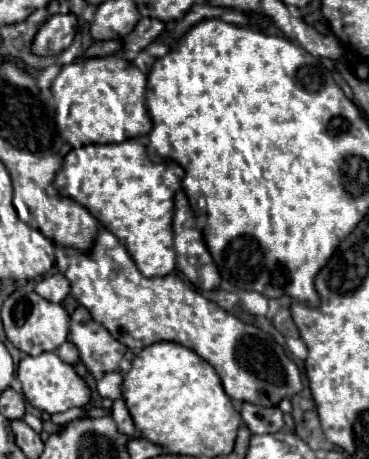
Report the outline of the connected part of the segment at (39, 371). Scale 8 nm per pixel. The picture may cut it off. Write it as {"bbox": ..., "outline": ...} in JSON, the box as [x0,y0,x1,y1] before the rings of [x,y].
{"bbox":[17,352,91,414],"outline":[[[43,352],[39,356],[21,358],[21,362],[17,366],[17,378],[21,382],[21,390],[23,390],[23,396],[27,398],[27,402],[47,414],[65,412],[75,406],[83,408],[91,398],[89,386],[85,384],[85,380],[81,376],[77,376],[73,366],[65,364],[55,352]]]}

